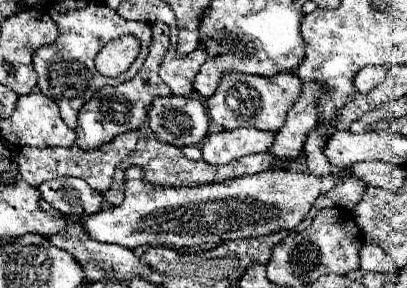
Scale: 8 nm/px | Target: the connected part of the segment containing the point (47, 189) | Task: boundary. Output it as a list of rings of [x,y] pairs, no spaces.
[[[57,177],[39,185],[43,199],[63,215],[93,215],[101,211],[101,193],[91,189],[83,179]]]

